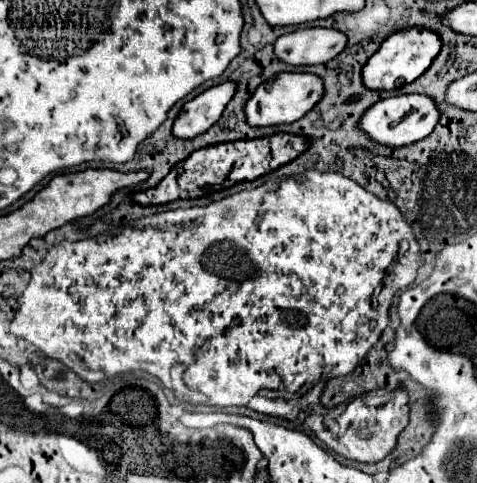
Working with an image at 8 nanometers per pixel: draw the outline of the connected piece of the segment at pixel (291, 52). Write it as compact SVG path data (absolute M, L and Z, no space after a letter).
M311 27L311 29L299 29L287 35L281 35L273 49L275 57L281 59L287 65L317 65L327 63L339 51L343 51L347 43L347 37L335 29L323 29L323 27Z

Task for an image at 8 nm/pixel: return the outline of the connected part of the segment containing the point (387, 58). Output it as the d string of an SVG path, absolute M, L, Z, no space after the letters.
M411 29L411 31L399 31L391 35L379 51L369 59L369 63L363 67L363 85L371 91L393 91L397 85L413 83L417 77L421 77L435 55L439 53L439 37L427 29Z

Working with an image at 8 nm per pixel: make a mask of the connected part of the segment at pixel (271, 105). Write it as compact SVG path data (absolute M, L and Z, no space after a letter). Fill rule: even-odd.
M279 73L271 79L271 89L259 85L245 103L245 121L251 127L271 127L301 119L323 95L323 81L309 73Z

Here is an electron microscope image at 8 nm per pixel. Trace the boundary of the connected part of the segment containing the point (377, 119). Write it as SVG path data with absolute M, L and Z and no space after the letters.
M397 95L369 107L359 119L359 129L367 133L375 143L387 147L403 147L425 139L433 131L435 121L439 121L439 111L435 109L433 99L425 95Z

